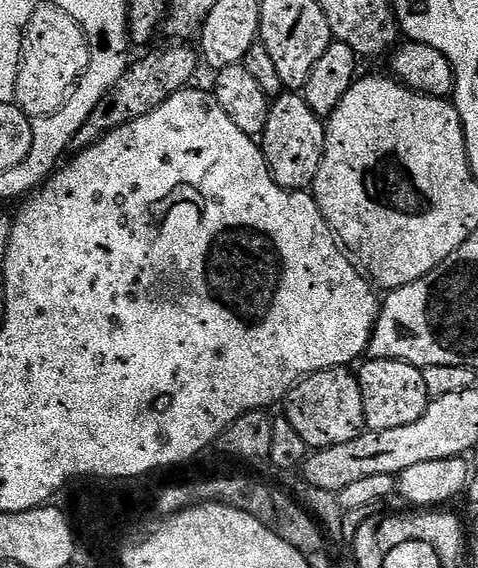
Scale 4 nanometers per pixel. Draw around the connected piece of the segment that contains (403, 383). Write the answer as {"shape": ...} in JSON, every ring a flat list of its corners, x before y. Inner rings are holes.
{"shape":[[368,360,360,365,362,368,359,371,366,429,371,432,386,432,395,430,395,426,411,426,411,422,419,422,431,399,427,382,423,382,422,369,403,360]]}

